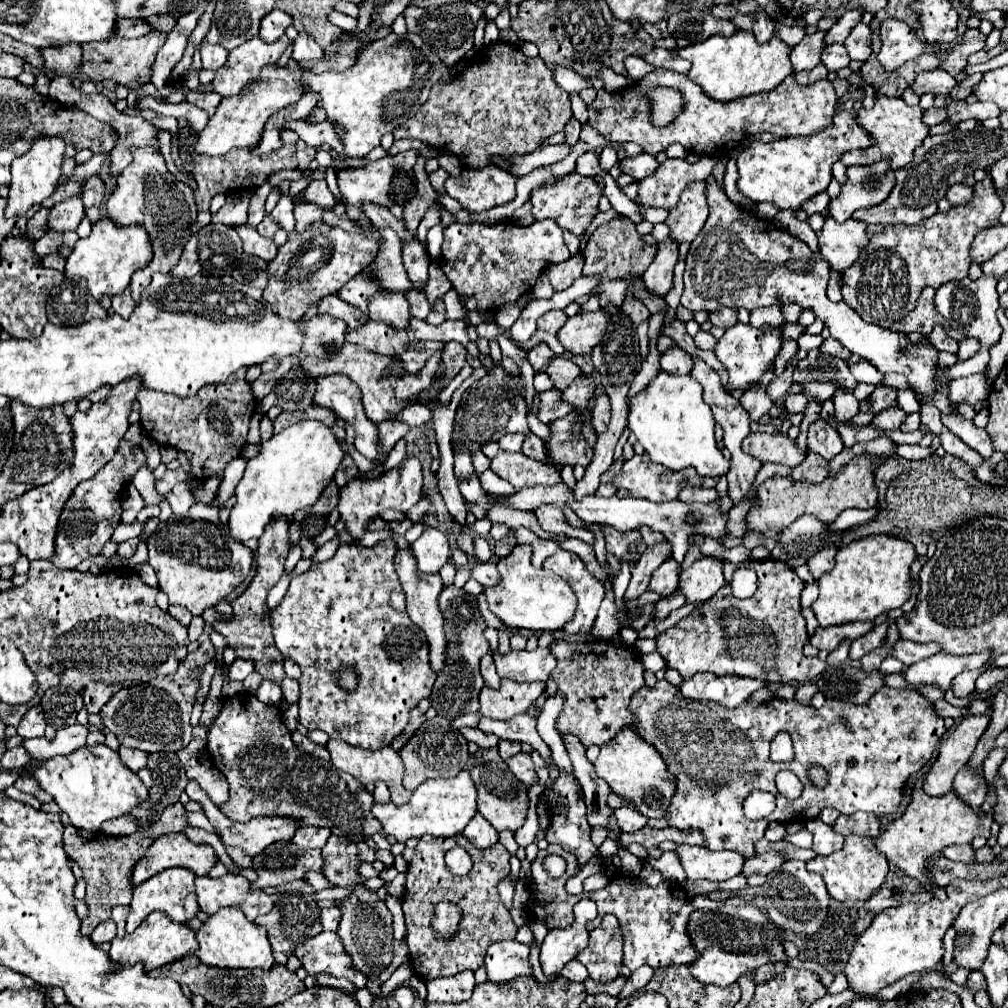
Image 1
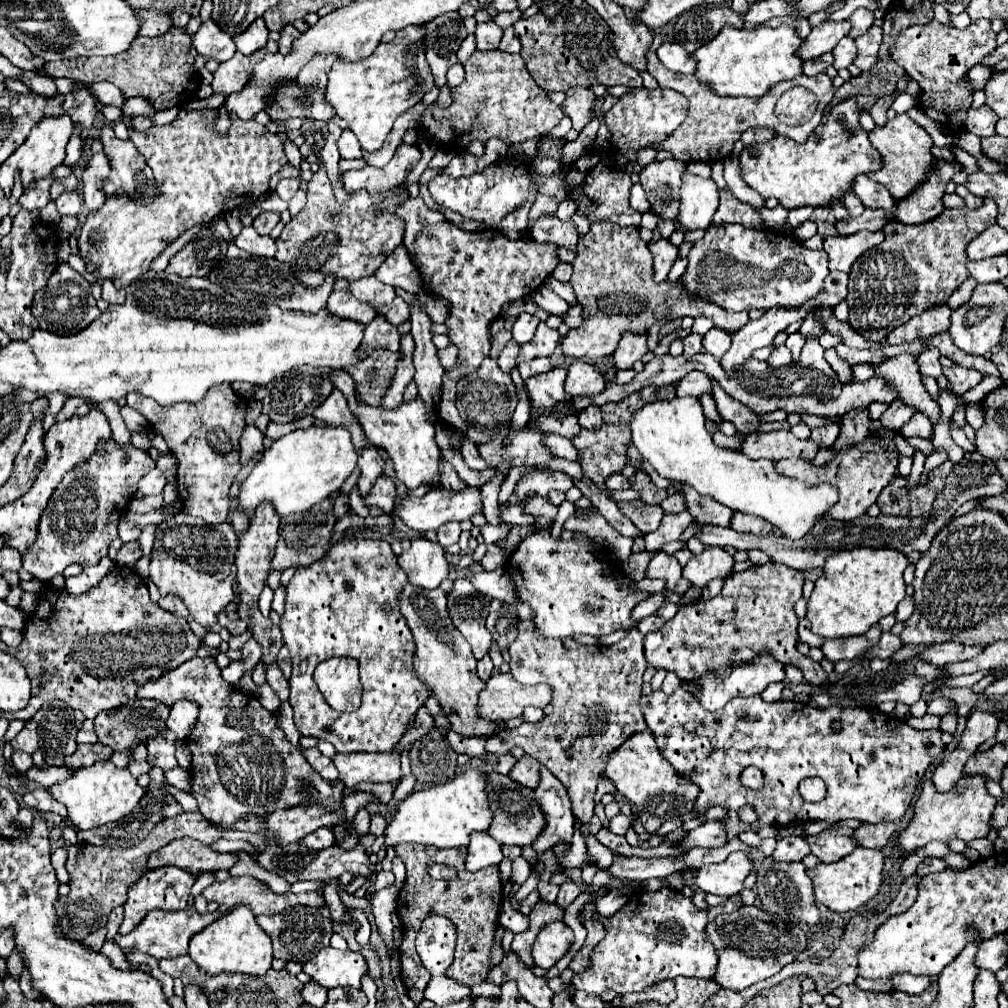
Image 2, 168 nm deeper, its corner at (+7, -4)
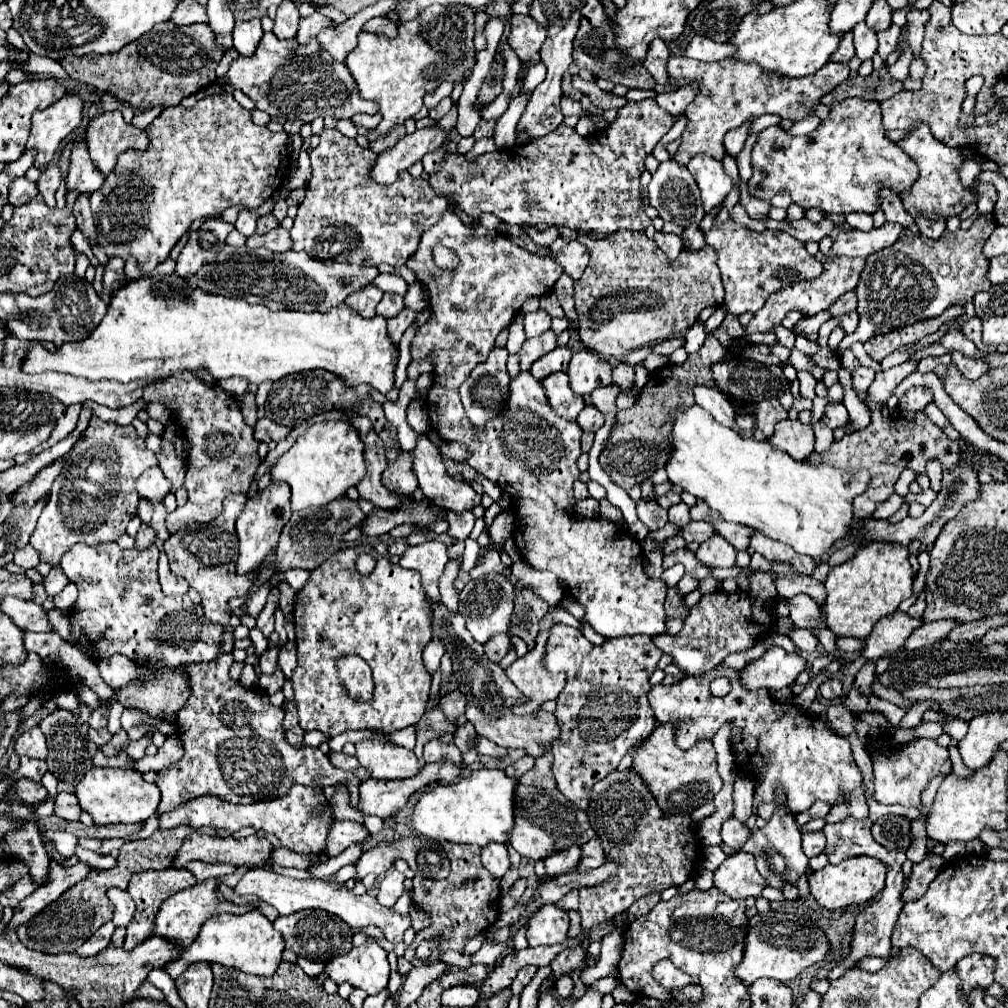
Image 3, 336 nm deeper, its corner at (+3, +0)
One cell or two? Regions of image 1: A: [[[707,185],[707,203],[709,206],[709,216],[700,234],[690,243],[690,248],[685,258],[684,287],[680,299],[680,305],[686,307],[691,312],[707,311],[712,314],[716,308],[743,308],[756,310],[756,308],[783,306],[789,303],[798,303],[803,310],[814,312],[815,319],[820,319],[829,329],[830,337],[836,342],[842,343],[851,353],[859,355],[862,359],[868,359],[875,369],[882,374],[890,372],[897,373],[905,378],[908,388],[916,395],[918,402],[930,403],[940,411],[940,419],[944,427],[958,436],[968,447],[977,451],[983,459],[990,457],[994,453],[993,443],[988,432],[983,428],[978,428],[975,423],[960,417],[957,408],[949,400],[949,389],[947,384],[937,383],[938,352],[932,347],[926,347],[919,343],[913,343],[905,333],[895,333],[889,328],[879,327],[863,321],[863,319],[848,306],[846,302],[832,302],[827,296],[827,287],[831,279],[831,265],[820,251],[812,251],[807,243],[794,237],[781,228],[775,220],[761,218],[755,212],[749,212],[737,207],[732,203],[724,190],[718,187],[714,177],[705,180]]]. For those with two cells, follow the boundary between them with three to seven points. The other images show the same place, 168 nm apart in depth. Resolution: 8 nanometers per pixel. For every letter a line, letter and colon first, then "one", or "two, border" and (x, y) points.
A: one

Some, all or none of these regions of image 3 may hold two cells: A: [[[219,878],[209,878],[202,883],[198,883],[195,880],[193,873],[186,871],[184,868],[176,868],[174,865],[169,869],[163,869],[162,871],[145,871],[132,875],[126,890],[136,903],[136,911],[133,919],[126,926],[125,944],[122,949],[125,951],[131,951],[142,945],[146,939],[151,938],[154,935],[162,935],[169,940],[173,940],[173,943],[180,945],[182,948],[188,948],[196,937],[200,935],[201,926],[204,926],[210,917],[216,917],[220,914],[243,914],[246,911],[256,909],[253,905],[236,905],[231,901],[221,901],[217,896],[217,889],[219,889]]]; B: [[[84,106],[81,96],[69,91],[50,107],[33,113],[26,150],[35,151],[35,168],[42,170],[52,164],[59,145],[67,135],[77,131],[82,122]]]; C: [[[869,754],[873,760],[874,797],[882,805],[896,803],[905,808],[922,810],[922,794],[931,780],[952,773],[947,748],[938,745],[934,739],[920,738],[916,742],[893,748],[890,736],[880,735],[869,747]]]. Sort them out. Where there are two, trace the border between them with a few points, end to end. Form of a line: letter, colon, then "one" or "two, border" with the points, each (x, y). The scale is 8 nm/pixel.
A: two, border (197, 883), (171, 894), (160, 905), (153, 922), (154, 933)
B: one
C: one

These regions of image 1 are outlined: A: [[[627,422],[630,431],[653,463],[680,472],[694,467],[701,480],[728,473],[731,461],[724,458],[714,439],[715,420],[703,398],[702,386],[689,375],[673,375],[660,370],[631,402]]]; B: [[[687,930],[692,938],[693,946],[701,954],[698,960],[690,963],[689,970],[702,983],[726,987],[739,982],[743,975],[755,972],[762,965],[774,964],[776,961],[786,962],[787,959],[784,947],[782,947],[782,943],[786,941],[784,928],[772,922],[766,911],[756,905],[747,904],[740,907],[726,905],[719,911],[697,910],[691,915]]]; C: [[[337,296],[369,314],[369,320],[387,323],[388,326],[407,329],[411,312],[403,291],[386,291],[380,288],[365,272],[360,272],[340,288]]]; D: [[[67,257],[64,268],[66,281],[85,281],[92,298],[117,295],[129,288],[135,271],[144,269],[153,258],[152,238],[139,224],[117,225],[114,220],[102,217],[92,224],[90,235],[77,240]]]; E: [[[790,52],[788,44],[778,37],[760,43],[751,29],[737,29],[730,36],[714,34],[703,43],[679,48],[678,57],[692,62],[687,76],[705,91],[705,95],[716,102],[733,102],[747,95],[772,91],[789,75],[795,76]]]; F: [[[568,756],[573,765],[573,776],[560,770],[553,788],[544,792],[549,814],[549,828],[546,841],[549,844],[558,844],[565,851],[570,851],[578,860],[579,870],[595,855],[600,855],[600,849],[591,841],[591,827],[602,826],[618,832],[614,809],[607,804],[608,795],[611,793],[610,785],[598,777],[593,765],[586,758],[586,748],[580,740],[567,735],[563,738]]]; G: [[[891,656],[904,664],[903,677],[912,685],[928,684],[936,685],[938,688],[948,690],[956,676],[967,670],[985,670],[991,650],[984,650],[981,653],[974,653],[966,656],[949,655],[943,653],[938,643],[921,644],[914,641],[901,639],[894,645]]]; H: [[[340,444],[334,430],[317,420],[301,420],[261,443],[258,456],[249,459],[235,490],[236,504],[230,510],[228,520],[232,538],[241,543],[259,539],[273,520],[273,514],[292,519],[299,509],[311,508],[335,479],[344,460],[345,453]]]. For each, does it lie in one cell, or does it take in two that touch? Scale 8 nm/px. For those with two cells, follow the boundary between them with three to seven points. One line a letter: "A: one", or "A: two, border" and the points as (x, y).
A: one
B: one
C: two, border (384, 292), (374, 293), (369, 298), (367, 302), (367, 311), (369, 313)
D: one
E: one
F: two, border (573, 776), (580, 787), (582, 800), (586, 808), (586, 819), (591, 826)
G: two, border (941, 651), (920, 659), (905, 668)
H: one

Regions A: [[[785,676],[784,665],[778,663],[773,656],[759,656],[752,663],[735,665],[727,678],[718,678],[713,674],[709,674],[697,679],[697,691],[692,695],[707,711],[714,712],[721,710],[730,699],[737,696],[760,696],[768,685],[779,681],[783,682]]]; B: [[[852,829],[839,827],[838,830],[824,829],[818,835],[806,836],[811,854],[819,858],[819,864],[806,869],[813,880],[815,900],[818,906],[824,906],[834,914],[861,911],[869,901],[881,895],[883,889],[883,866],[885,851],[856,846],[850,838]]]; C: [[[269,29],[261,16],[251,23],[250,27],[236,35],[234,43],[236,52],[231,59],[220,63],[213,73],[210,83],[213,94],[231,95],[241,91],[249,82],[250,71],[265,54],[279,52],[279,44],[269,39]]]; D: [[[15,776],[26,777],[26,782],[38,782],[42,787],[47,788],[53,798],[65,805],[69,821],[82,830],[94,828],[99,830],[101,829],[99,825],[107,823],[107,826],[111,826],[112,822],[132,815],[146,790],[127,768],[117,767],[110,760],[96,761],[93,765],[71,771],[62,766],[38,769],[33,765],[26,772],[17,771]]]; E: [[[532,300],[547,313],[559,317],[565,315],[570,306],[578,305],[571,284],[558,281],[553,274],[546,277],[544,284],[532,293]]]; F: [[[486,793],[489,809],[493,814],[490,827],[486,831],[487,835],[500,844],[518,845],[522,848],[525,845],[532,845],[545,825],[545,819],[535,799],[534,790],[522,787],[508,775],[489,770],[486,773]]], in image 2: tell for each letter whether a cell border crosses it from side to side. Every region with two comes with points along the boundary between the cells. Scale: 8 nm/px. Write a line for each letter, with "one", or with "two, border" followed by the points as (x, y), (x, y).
A: one
B: two, border (856, 846), (849, 854), (842, 856), (834, 862), (819, 862)
C: two, border (269, 39), (263, 48), (250, 55), (243, 54), (238, 50), (236, 51)
D: two, border (74, 770), (69, 776), (51, 784), (47, 788)
E: two, border (542, 285), (560, 296), (569, 306)
F: one

